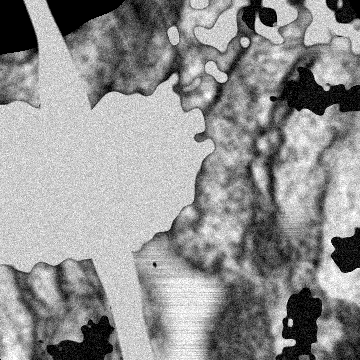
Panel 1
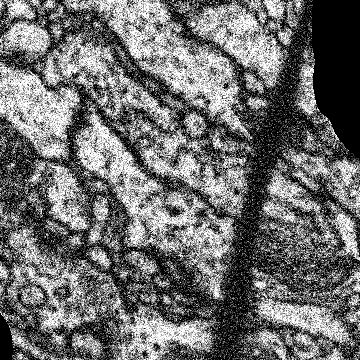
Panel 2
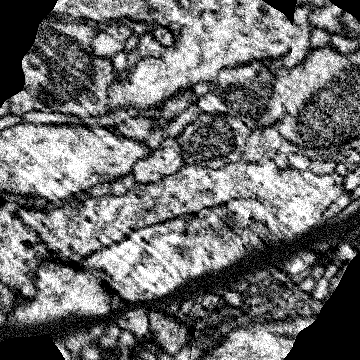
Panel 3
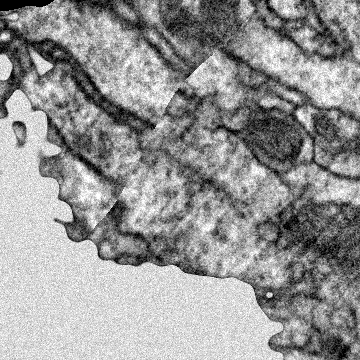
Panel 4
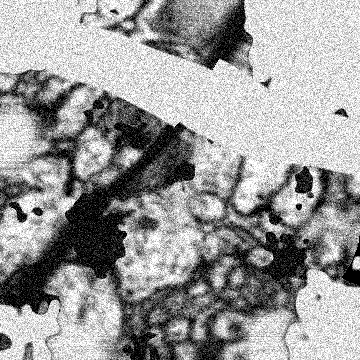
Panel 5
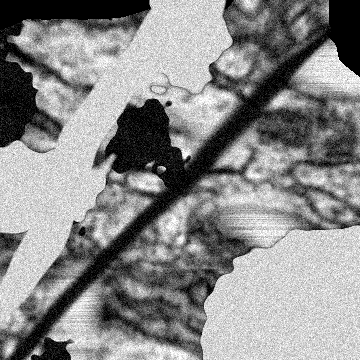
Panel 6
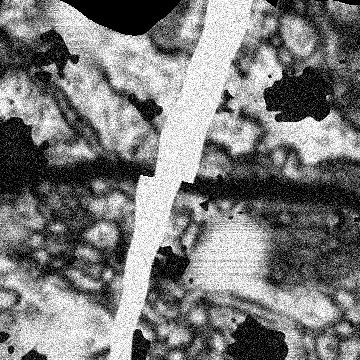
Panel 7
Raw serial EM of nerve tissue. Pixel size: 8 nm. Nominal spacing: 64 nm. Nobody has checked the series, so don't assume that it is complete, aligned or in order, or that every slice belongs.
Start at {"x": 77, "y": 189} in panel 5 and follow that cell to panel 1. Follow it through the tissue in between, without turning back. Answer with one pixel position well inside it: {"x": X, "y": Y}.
{"x": 268, "y": 143}

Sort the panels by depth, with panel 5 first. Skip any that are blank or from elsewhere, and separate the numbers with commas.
5, 3, 4, 2, 1, 7, 6

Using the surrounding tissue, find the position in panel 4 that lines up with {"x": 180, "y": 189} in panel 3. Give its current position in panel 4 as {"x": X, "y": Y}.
{"x": 220, "y": 149}

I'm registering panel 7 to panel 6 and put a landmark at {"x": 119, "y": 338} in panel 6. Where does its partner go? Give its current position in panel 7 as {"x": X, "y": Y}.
{"x": 52, "y": 290}

